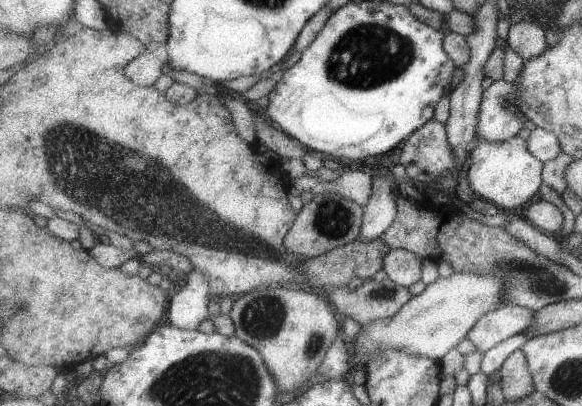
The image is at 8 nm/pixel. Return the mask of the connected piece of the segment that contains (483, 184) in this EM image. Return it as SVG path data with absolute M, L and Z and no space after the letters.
M515 136L505 141L481 140L472 149L468 176L480 199L491 200L505 209L519 209L540 195L545 162L533 155L529 142Z

